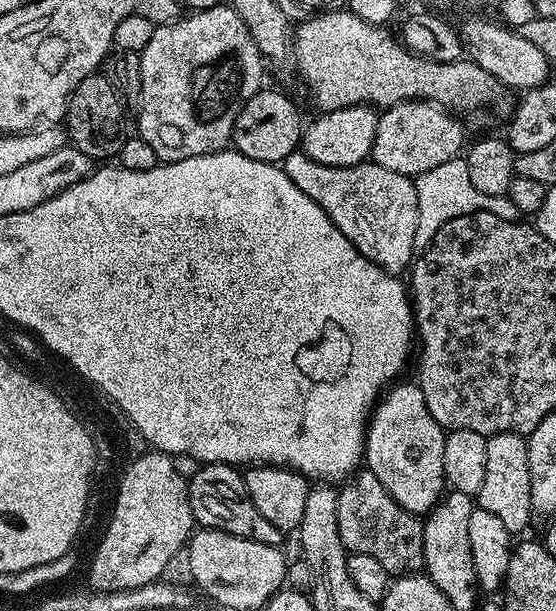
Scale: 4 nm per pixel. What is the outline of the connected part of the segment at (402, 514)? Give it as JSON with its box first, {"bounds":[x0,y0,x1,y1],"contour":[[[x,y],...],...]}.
{"bounds":[337,469,424,577],"contour":[[[361,469],[340,484],[337,516],[339,537],[346,552],[366,550],[371,557],[376,557],[382,563],[383,569],[397,577],[411,575],[424,568],[422,520],[397,504],[395,497],[383,489],[375,473]]]}

